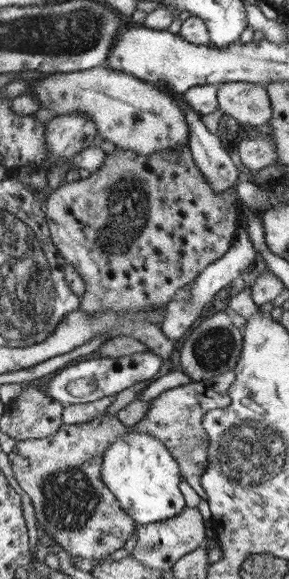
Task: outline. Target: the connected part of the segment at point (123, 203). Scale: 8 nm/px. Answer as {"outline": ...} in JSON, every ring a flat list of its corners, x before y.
{"outline":[[183,146,180,152,173,150,163,150,151,155,144,156,123,148,115,148,111,154,105,154,103,163,96,172,91,172,86,179,80,179,71,183,60,185,54,191,47,194,45,203,45,217,50,229,51,239,61,255,66,259,67,264,71,264,83,278,86,291,80,297,79,311,83,311,87,317,95,319,101,313,129,313,143,311,149,307,159,307,161,304,167,304,176,298,176,292,185,285,195,282,195,278,214,261,217,261,230,247,238,233,238,221,242,215,243,207,237,197,236,187,227,190,224,194,216,194,213,186,208,179,201,173,198,165,195,163,193,152]]}

